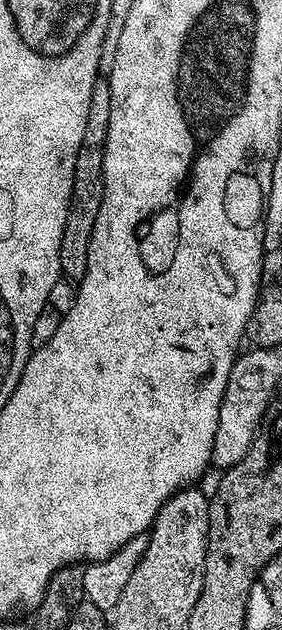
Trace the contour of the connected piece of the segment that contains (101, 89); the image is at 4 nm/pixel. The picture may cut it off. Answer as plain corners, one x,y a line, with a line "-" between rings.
99,77
92,89
92,105
88,105
88,121
84,125
84,141
76,153
76,169
70,194
68,217
64,221
64,237
60,241
60,269
67,280
77,281
88,269
88,245
92,245
92,229
96,229
96,216
100,214
100,201
104,201
104,145
108,137
108,117
112,113
110,85

